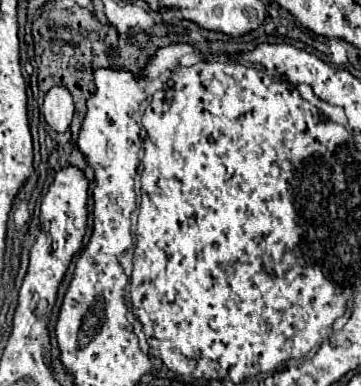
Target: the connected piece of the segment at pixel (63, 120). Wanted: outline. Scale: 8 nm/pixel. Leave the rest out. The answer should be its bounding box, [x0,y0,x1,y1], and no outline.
[42,86,74,132]

